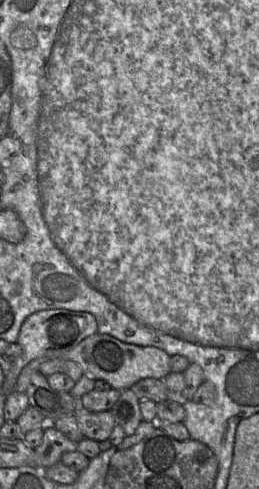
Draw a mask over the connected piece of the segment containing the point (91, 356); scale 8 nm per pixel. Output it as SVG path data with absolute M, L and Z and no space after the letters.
M96 333L84 339L68 353L68 359L79 364L85 375L106 381L121 392L145 378L163 380L171 372L171 356L162 349L124 343L108 334Z

